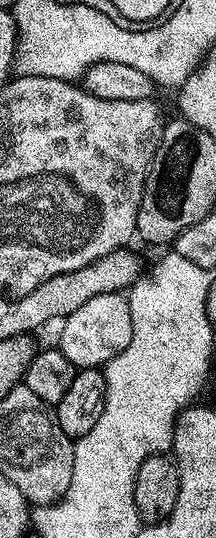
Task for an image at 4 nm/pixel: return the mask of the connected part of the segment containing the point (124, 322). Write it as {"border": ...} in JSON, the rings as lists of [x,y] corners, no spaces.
{"border":[[[122,293],[97,295],[64,318],[59,328],[61,331],[57,348],[71,360],[74,368],[82,370],[103,367],[131,343],[133,328],[128,298]]]}

